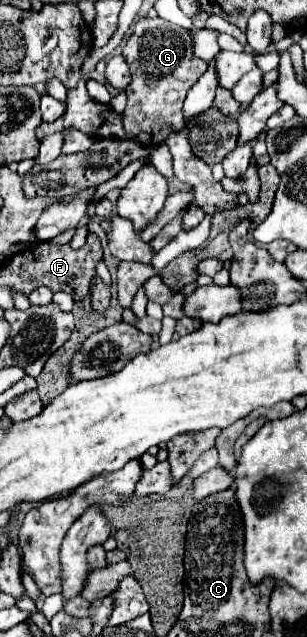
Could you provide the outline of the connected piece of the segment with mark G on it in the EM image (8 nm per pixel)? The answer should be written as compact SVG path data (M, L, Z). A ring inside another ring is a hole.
M140 18L134 24L134 32L128 38L122 56L130 64L132 82L126 88L128 104L124 110L124 130L130 140L136 140L148 148L162 144L168 134L184 128L182 104L188 90L206 72L208 62L192 54L190 30L166 22L162 18Z

